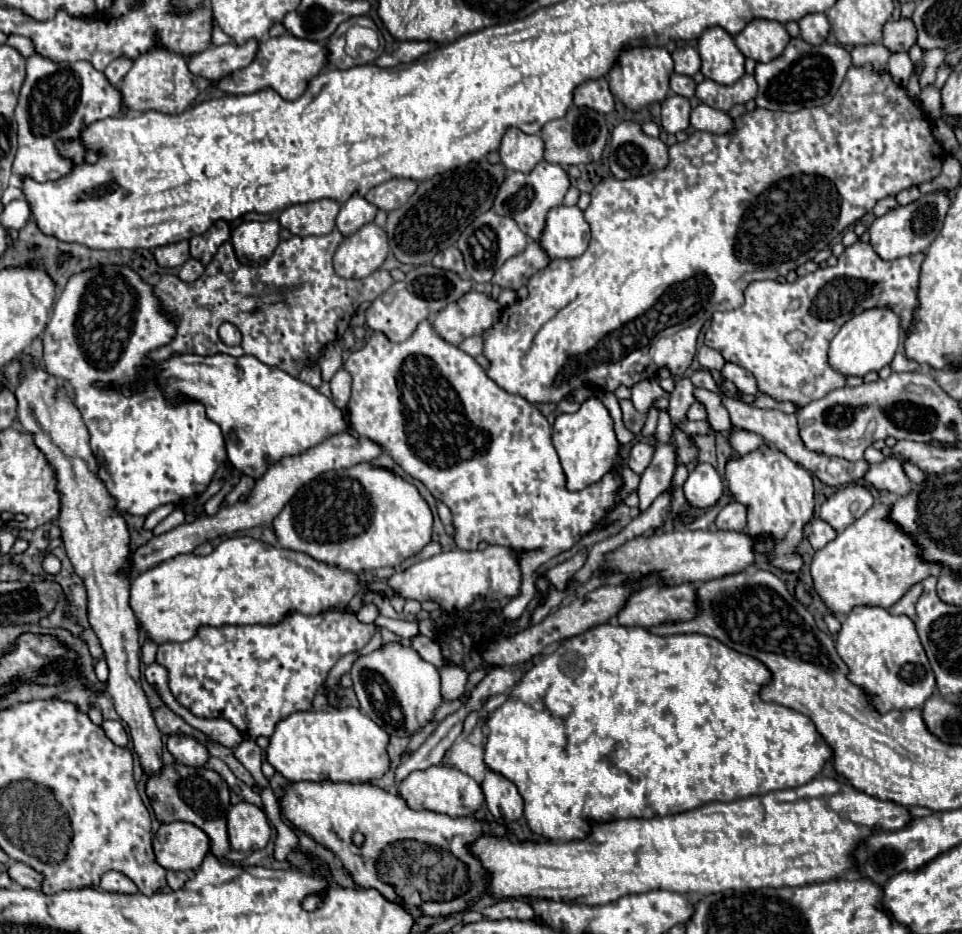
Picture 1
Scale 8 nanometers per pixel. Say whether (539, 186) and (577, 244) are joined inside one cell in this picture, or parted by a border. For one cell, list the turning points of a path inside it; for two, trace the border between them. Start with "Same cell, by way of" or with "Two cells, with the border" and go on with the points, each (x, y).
Two cells, with the border (539, 240), (541, 238), (541, 235), (543, 234), (543, 231), (545, 230), (548, 212), (551, 209), (554, 209), (555, 207), (560, 207), (563, 204)

